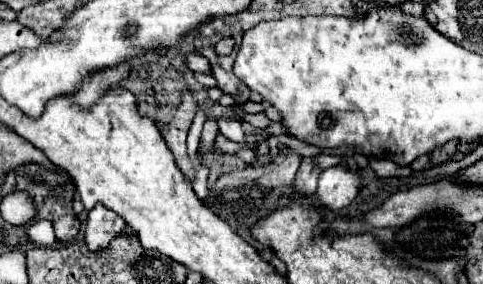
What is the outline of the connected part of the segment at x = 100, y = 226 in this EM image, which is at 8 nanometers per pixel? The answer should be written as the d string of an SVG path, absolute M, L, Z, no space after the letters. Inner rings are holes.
M94 205L86 219L86 245L90 251L102 251L118 237L126 227L126 221L104 205Z

